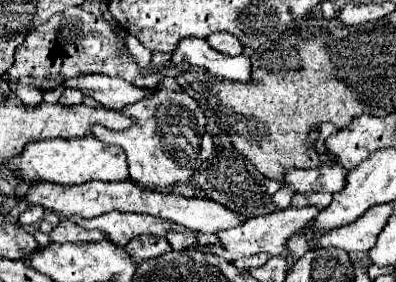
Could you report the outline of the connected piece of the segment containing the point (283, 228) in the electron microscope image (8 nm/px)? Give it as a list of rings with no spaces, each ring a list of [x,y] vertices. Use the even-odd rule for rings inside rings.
[[[289,207],[289,209],[283,209],[283,211],[259,215],[259,217],[253,217],[249,221],[245,221],[245,225],[239,225],[239,227],[233,227],[233,229],[227,229],[227,231],[219,231],[217,237],[219,237],[221,245],[205,245],[205,247],[199,245],[195,249],[201,251],[201,253],[219,255],[227,261],[249,257],[249,255],[255,255],[255,253],[261,253],[261,251],[265,251],[269,255],[283,257],[285,255],[285,241],[293,233],[299,233],[317,213],[319,213],[317,207]]]

